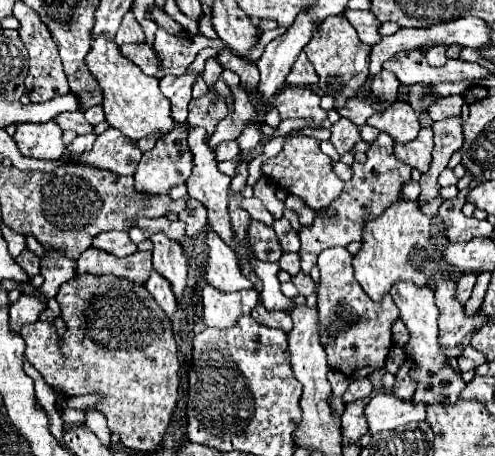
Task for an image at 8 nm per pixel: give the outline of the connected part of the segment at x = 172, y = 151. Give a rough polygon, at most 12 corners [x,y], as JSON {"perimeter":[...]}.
{"perimeter":[[178,125],[142,155],[136,191],[166,195],[190,177],[192,153]]}

